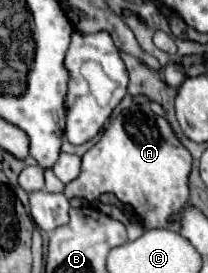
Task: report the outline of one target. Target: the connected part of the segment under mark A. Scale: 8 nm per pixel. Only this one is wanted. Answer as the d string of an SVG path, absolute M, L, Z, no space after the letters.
M136 105L124 113L120 113L102 133L100 141L88 149L82 157L82 173L66 185L64 195L70 197L82 197L88 201L98 199L102 193L114 193L120 203L130 205L144 229L170 229L178 231L178 215L182 215L182 207L190 203L190 187L186 179L190 177L190 153L186 147L182 147L180 139L174 135L170 123L164 117L158 117L150 111L148 105Z

